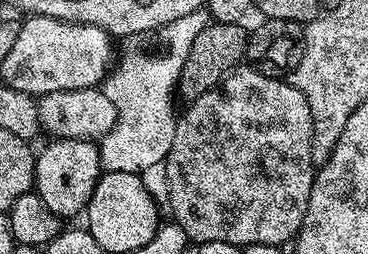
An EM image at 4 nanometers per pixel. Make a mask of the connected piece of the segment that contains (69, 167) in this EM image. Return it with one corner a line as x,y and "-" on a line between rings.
53,138
36,155
36,181
34,190
42,197
46,209
61,217
76,215
85,210
100,180
102,168
100,149
90,140
64,140

